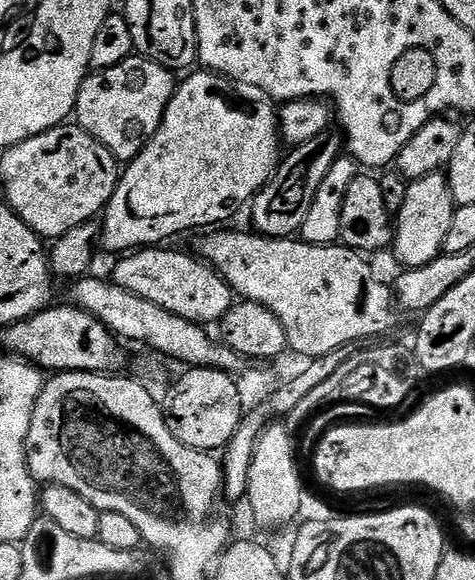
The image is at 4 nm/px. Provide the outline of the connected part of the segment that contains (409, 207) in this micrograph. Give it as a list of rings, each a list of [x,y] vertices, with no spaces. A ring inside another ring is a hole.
[[[446,173],[430,174],[416,182],[408,182],[405,204],[401,204],[393,222],[393,251],[395,250],[395,258],[400,262],[400,267],[408,270],[421,268],[444,253],[445,236],[449,236],[449,224],[453,224],[455,207],[455,197],[447,183]]]

